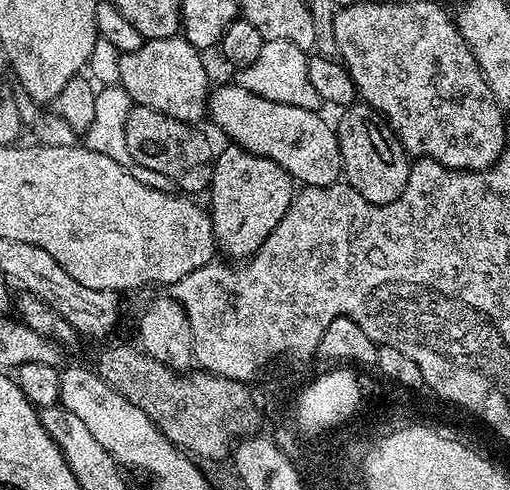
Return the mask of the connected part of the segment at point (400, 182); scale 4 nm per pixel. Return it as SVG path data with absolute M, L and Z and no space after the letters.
M357 101L343 112L340 123L335 124L340 150L340 170L343 182L354 188L366 201L374 205L386 205L398 201L406 189L410 156L398 141L394 129L373 107Z

